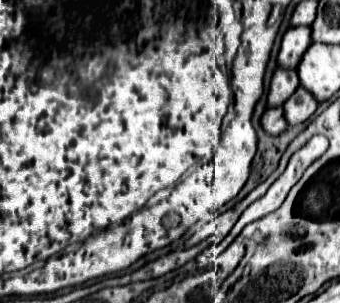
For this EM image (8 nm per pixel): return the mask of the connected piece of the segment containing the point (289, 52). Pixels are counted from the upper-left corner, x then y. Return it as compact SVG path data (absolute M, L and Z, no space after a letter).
M291 27L281 41L281 49L277 55L277 63L279 67L297 67L297 63L301 61L301 55L305 53L305 47L309 47L313 41L309 39L311 31L309 27Z

